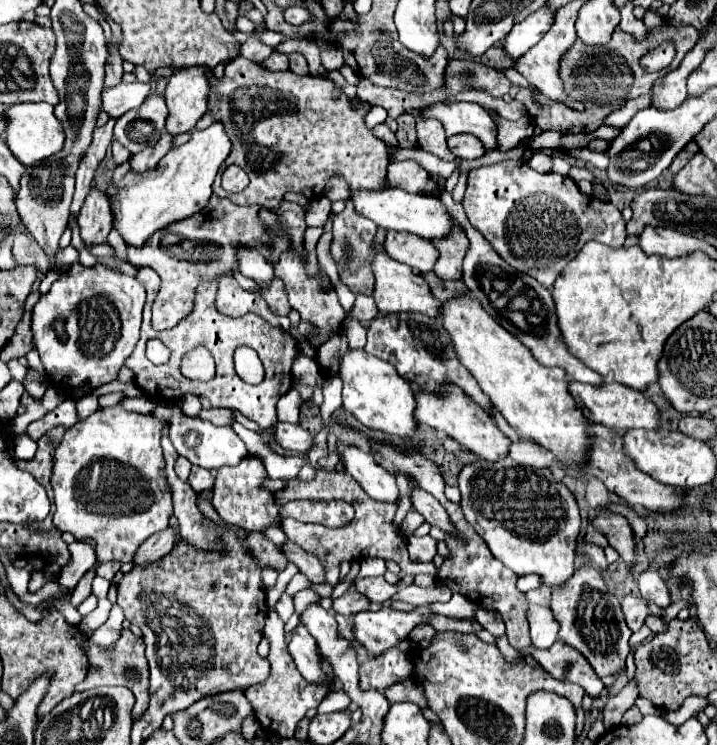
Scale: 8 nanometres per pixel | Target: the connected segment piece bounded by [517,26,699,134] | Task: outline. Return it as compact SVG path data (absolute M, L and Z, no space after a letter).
M667 26L667 28L657 30L655 34L651 34L649 42L653 44L653 50L657 50L657 46L661 46L665 40L673 40L673 44L675 44L673 64L669 68L663 68L663 70L653 72L653 74L647 72L639 64L641 56L647 54L645 42L635 42L631 34L625 34L619 28L615 30L615 34L613 34L613 38L611 38L611 42L605 50L595 50L595 46L581 46L581 42L577 40L573 50L569 50L569 54L565 54L565 62L561 64L561 78L565 82L565 90L569 90L569 96L585 102L585 112L571 112L567 106L561 106L561 102L549 102L543 94L539 96L539 102L541 102L541 108L539 108L537 102L533 100L533 94L527 88L519 90L517 100L527 106L527 112L531 116L531 120L535 124L539 124L541 130L557 130L557 132L563 132L563 134L595 132L597 128L601 128L605 124L607 114L611 114L613 110L623 106L629 98L647 94L651 90L653 82L657 82L667 72L677 68L681 64L683 56L697 44L697 38L699 38L697 30L693 30L693 28L675 28L675 26Z

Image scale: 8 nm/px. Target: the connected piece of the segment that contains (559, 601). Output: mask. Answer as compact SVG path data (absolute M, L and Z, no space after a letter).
M581 566L577 568L577 574L565 582L565 586L557 586L551 592L551 610L561 626L559 640L579 650L599 678L621 674L625 668L625 658L631 652L629 638L633 632L625 622L617 596L609 592L601 574L593 566Z

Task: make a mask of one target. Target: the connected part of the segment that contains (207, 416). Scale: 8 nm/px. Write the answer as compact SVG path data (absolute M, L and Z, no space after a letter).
M201 408L197 416L203 420L209 420L213 424L225 424L225 426L233 424L233 414L227 408Z

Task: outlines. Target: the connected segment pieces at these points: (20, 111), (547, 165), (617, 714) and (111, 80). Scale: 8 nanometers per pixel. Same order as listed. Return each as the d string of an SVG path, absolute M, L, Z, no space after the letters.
M39 102L39 104L17 104L11 106L5 116L9 118L7 130L5 130L5 142L11 148L11 152L25 164L33 164L35 160L43 160L45 156L57 154L63 148L65 132L61 122L53 114L53 106Z
M535 154L535 156L529 160L529 164L531 164L537 172L551 172L551 166L553 166L551 156L547 156L547 154Z
M635 680L629 682L617 696L611 696L603 708L603 724L605 728L613 728L613 726L619 726L621 724L621 716L625 710L629 710L635 700L637 700L639 692L637 692L637 684Z
M111 42L109 58L107 58L107 64L105 64L105 88L117 86L121 82L121 74L123 74L123 58Z

